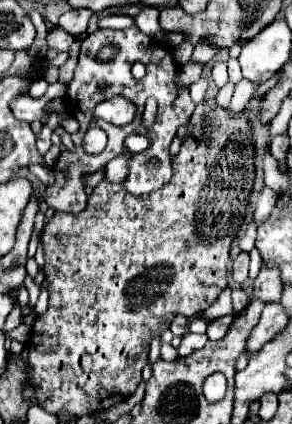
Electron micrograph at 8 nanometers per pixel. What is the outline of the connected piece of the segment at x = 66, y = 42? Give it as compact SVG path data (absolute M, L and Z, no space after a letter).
M58 27L52 29L46 39L48 39L48 47L58 49L59 52L68 51L74 41L74 37L70 37L70 33L66 33L64 29L58 29Z

